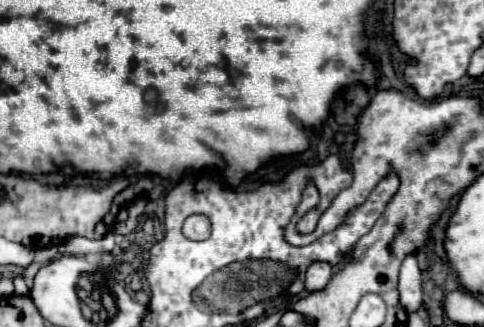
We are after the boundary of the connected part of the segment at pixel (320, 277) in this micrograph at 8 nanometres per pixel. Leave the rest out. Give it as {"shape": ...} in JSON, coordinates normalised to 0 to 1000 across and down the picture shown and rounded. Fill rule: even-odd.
{"shape":[[[647,804],[634,823],[634,859],[630,859],[630,884],[638,896],[647,890],[667,890],[680,865],[680,853],[688,847],[688,817],[680,804]]]}

